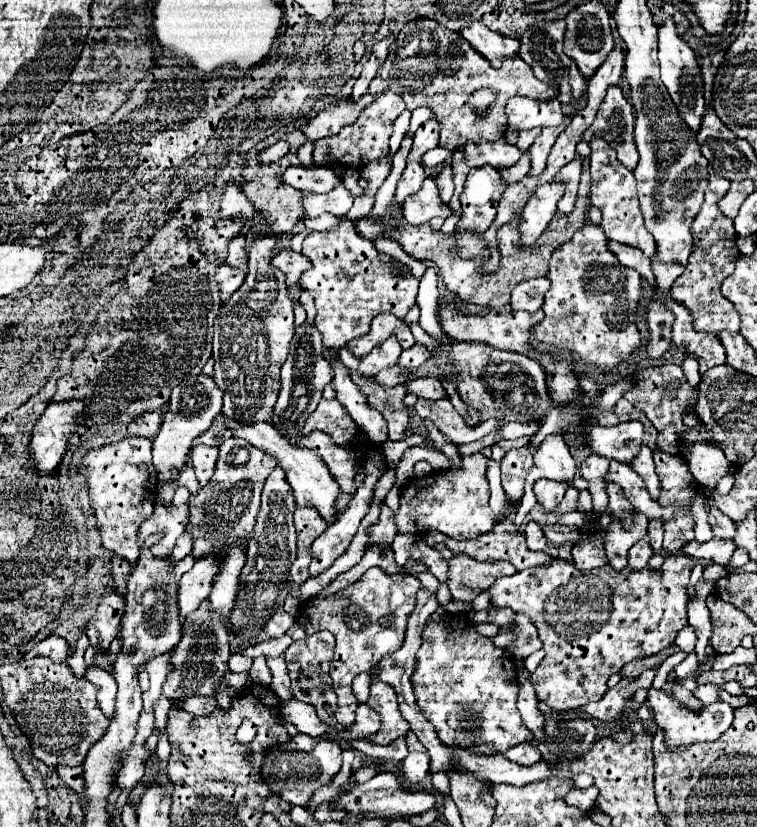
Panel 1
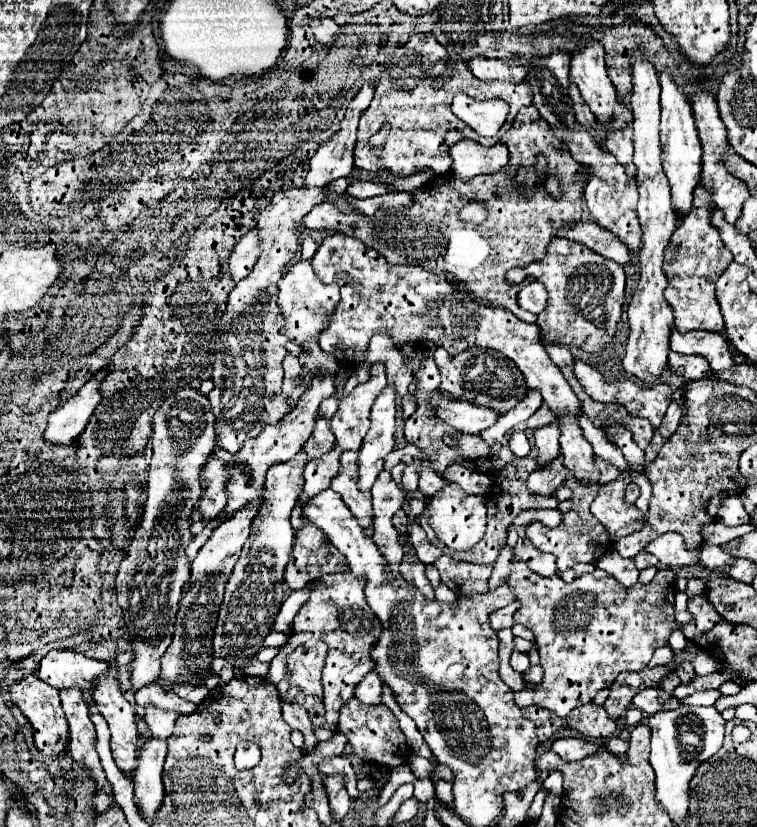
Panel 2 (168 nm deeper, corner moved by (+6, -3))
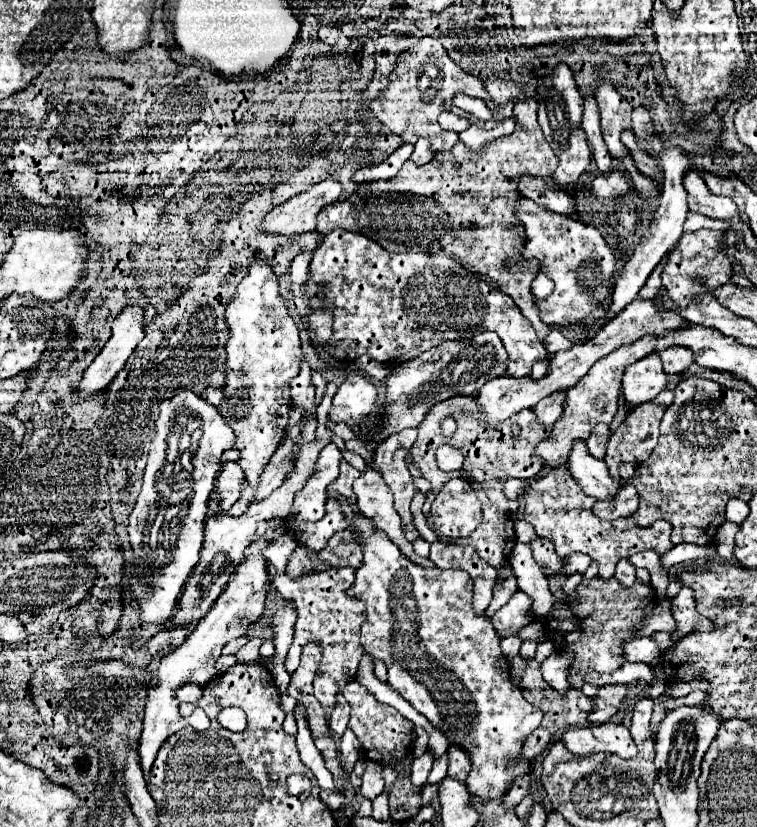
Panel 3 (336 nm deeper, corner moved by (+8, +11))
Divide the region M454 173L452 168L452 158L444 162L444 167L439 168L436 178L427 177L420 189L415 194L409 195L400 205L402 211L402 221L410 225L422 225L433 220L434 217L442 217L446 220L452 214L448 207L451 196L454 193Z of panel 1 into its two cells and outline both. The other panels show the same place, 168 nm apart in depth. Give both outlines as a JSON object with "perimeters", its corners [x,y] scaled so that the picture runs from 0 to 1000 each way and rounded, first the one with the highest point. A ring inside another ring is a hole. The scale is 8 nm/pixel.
{"perimeters":[[[[592,191],[587,196],[587,202],[580,203],[577,213],[573,215],[577,222],[580,239],[583,239],[583,247],[587,247],[587,249],[592,249],[592,245],[596,243],[596,237],[600,233],[598,214],[597,191]]],[[[564,214],[555,229],[548,235],[540,236],[528,248],[531,255],[531,267],[538,268],[542,272],[557,272],[572,266],[573,262],[584,262],[589,266],[597,259],[597,254],[592,249],[583,247],[583,239],[580,239],[580,232],[577,230],[577,222],[573,215]]]]}

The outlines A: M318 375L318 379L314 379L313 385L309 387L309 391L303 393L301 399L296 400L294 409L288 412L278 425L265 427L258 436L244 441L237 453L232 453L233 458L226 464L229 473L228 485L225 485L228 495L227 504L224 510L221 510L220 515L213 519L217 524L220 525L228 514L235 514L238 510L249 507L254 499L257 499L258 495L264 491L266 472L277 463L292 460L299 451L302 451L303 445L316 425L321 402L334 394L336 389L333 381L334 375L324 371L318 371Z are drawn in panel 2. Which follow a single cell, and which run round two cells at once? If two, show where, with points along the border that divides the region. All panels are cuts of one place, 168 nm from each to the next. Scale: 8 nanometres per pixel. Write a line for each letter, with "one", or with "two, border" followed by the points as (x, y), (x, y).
A: one

